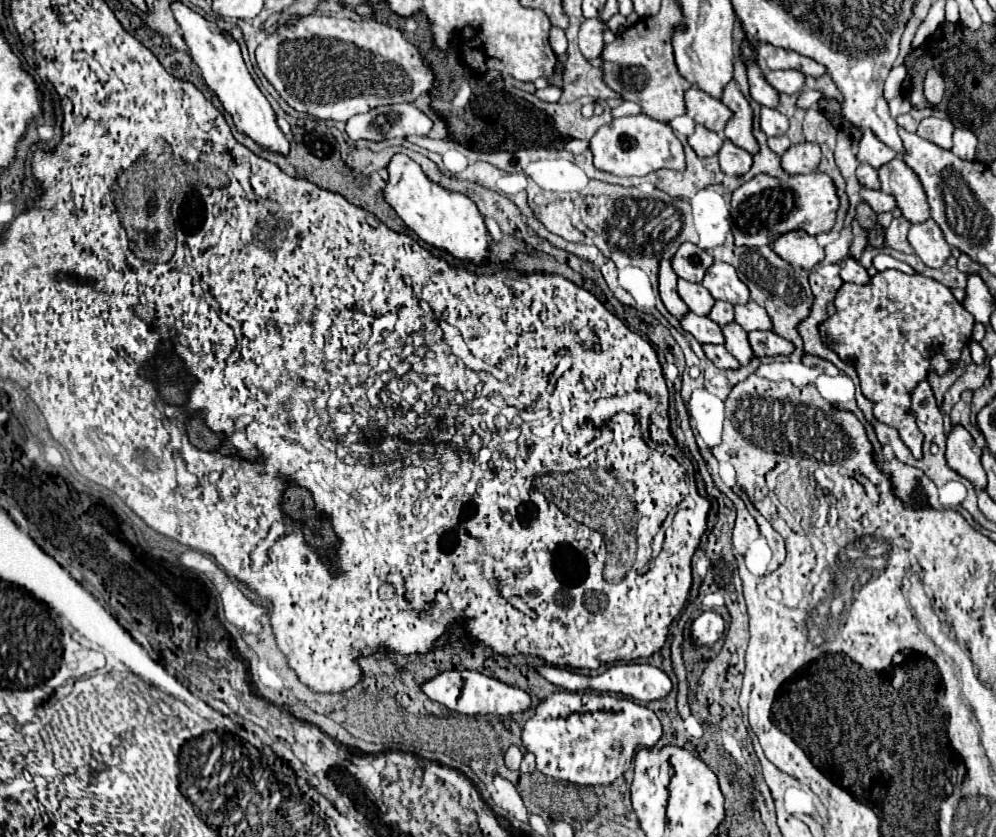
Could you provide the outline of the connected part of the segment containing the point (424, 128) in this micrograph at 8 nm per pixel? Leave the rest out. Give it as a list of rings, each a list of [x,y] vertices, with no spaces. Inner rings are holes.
[[[401,103],[397,109],[391,105],[375,107],[363,115],[355,115],[345,123],[345,133],[351,141],[383,141],[391,137],[427,135],[431,129],[431,119],[425,117],[411,103]]]

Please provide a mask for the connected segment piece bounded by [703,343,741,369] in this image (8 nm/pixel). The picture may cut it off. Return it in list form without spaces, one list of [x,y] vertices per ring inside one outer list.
[[[707,343],[707,345],[703,345],[703,351],[705,351],[707,359],[711,359],[713,365],[719,367],[719,369],[737,369],[737,367],[741,367],[741,363],[735,361],[735,357],[731,357],[731,353],[727,353],[727,349],[723,345]]]

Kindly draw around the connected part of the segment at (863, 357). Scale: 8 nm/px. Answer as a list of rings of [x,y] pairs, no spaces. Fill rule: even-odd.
[[[893,269],[875,273],[865,285],[843,283],[835,293],[833,305],[835,313],[819,323],[819,331],[825,337],[827,347],[833,349],[843,361],[851,361],[859,375],[863,395],[873,403],[875,419],[895,427],[901,441],[911,449],[913,457],[923,459],[923,433],[919,431],[915,413],[911,411],[911,395],[915,387],[931,373],[945,375],[957,367],[961,349],[971,341],[975,325],[973,315],[953,297],[947,285],[923,275],[907,275]]]

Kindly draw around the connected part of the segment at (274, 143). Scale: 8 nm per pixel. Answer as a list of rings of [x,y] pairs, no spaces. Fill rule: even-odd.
[[[173,3],[171,9],[173,9],[177,23],[181,25],[181,33],[183,33],[183,39],[185,39],[189,51],[191,51],[193,61],[199,65],[207,87],[215,91],[215,95],[223,103],[225,111],[233,117],[235,129],[249,135],[261,149],[287,157],[289,155],[289,141],[285,139],[283,131],[279,129],[277,119],[275,119],[275,111],[269,105],[267,97],[259,91],[253,77],[249,75],[237,41],[227,31],[221,31],[215,21],[203,19],[199,13],[191,11],[183,3]]]

